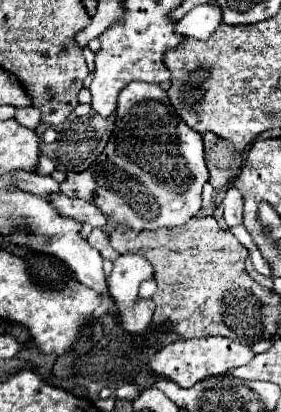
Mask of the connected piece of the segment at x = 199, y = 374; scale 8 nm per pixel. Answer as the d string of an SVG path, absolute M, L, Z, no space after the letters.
M215 336L215 338L199 338L199 340L177 340L169 346L165 346L163 350L159 350L149 366L153 372L157 372L159 376L171 378L175 380L179 386L189 388L193 386L197 380L207 378L209 374L225 374L237 366L243 366L247 362L251 362L255 358L255 350L251 348L251 344L243 344L243 342L235 342L231 338L223 338L223 336Z

